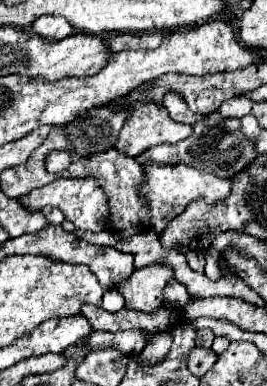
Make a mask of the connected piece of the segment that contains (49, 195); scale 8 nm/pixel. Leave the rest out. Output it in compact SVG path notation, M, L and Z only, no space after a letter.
M90 177L84 179L56 179L44 187L32 189L30 195L22 195L20 205L26 211L42 211L46 205L56 207L64 213L66 221L74 223L76 229L82 231L102 231L106 229L106 195L98 187L98 183Z

